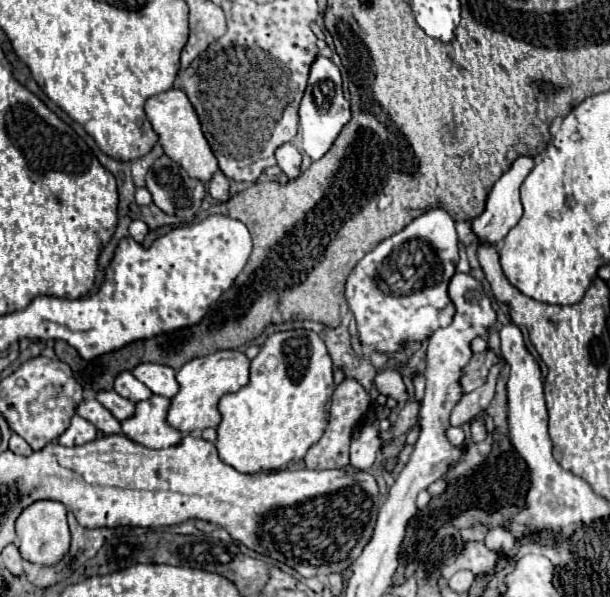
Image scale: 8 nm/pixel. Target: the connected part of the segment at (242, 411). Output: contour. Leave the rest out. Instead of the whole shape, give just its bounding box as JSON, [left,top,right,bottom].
[216,329,334,473]

